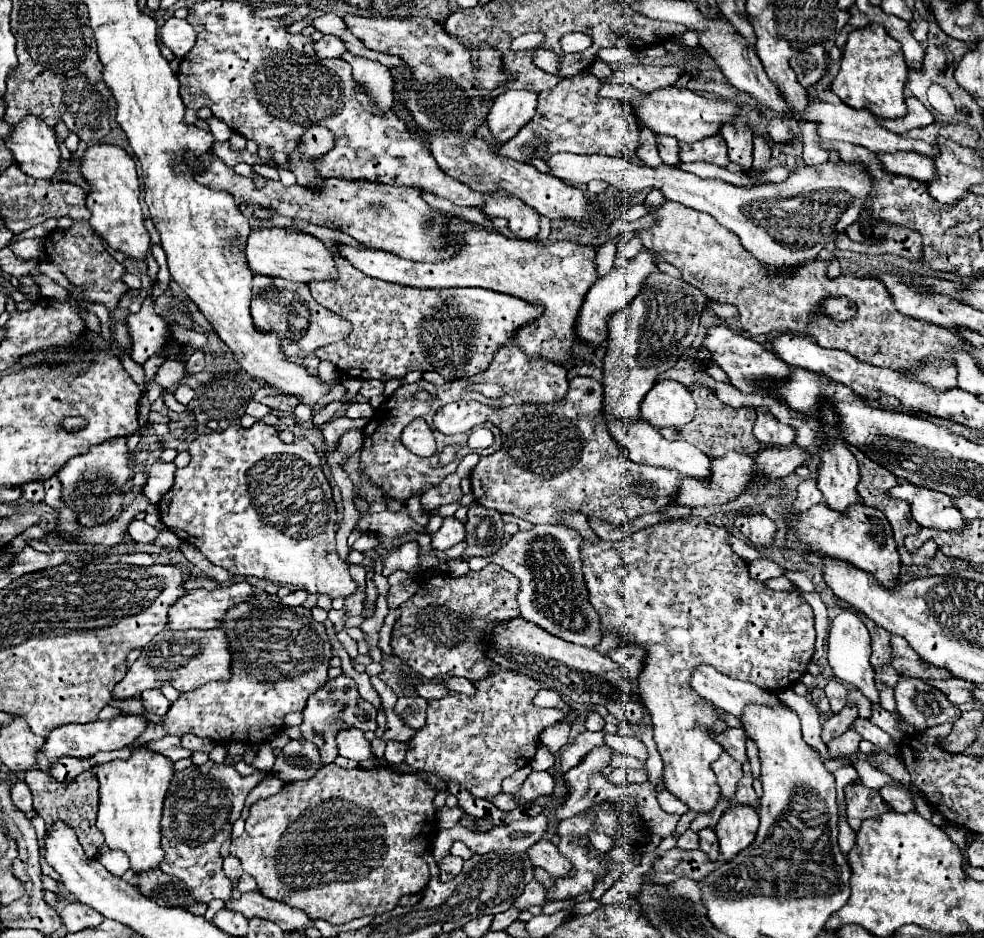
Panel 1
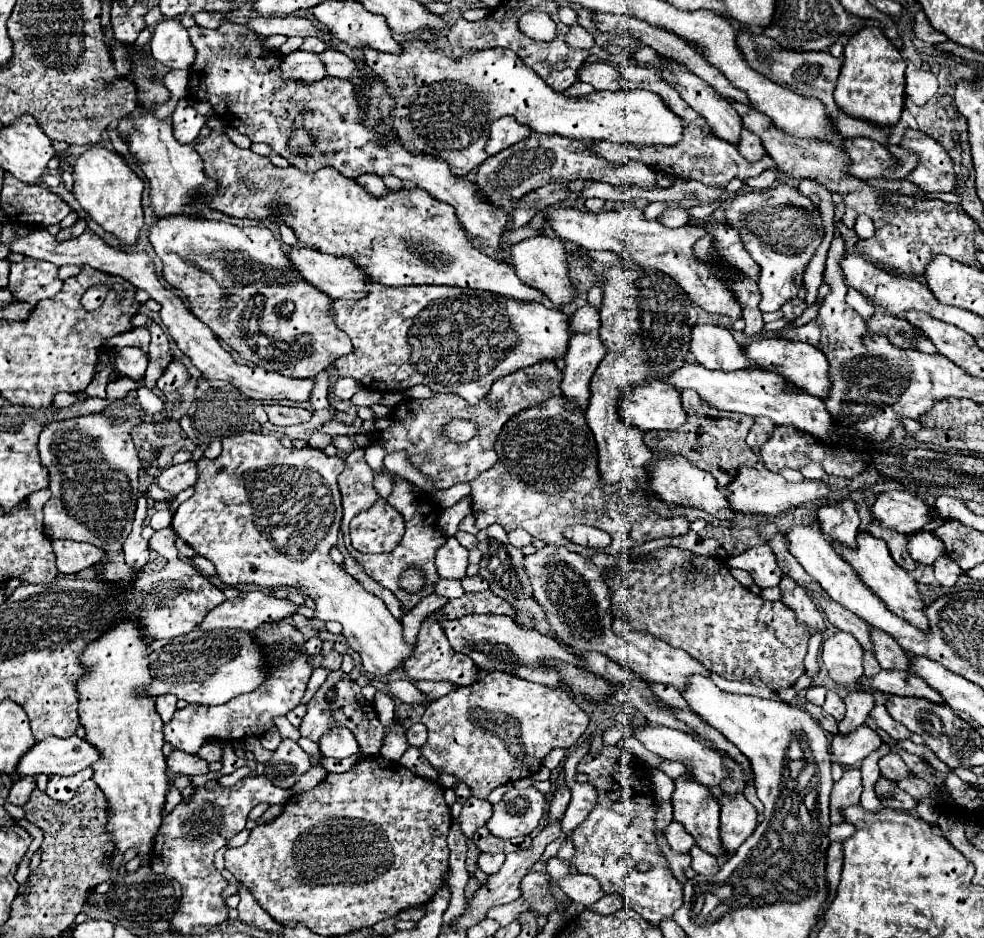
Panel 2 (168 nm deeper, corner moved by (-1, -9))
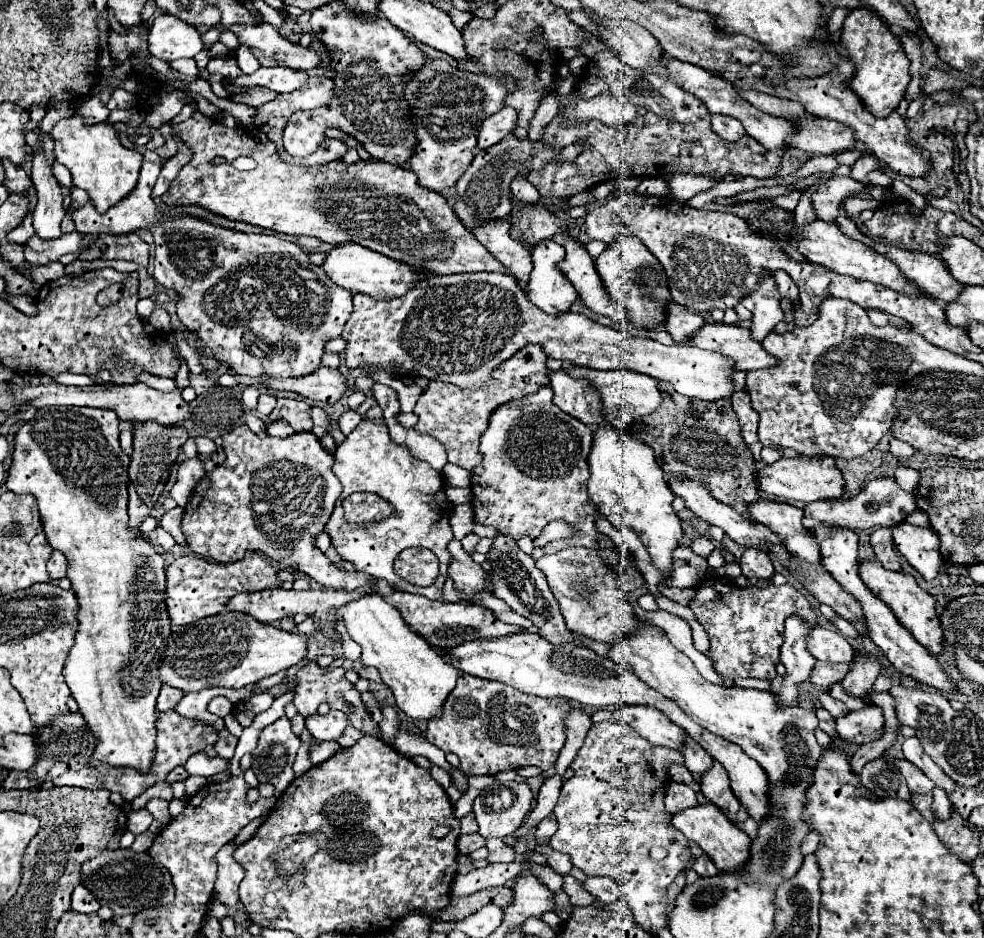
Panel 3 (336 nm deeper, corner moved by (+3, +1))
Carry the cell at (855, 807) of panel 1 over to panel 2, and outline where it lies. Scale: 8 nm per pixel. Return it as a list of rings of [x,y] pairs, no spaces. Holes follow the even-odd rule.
[[[845,821],[845,823],[833,825],[833,827],[829,829],[829,839],[831,839],[831,841],[845,841],[845,839],[849,839],[849,837],[853,835],[853,831],[855,831],[855,825]]]

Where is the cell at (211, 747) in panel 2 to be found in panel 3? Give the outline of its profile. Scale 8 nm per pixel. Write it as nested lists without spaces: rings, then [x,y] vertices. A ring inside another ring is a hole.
[[[229,735],[229,737],[221,737],[217,743],[215,743],[215,751],[217,751],[217,755],[219,757],[223,757],[223,759],[231,759],[233,757],[233,751],[235,751],[235,747],[237,747],[237,737],[233,737],[233,735]]]

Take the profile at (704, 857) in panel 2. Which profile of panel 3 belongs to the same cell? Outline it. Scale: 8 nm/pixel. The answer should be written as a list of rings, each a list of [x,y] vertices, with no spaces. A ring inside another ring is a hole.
[[[707,855],[697,857],[697,859],[695,859],[695,863],[693,863],[693,869],[697,871],[697,875],[699,875],[699,877],[713,877],[713,875],[717,875],[717,873],[719,873],[719,871],[717,871],[717,867],[713,865],[713,861],[711,861]]]

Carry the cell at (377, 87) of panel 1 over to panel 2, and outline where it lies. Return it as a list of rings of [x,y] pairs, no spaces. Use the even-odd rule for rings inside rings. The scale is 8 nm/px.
[[[323,51],[321,59],[323,59],[329,75],[341,75],[341,77],[347,77],[347,79],[361,79],[363,77],[357,63],[351,57],[347,57],[345,53]]]

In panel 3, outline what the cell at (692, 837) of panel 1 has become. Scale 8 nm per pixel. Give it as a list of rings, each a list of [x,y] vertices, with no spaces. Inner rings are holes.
[[[669,783],[667,797],[665,797],[667,813],[679,813],[679,811],[693,807],[693,805],[697,805],[697,795],[695,795],[693,789],[689,789],[687,785]]]

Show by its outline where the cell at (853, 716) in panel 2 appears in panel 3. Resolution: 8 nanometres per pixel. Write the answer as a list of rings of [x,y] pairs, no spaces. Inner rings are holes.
[[[857,651],[849,673],[841,681],[843,689],[853,697],[865,697],[871,691],[879,671],[881,671],[881,663],[877,657],[865,651]]]

